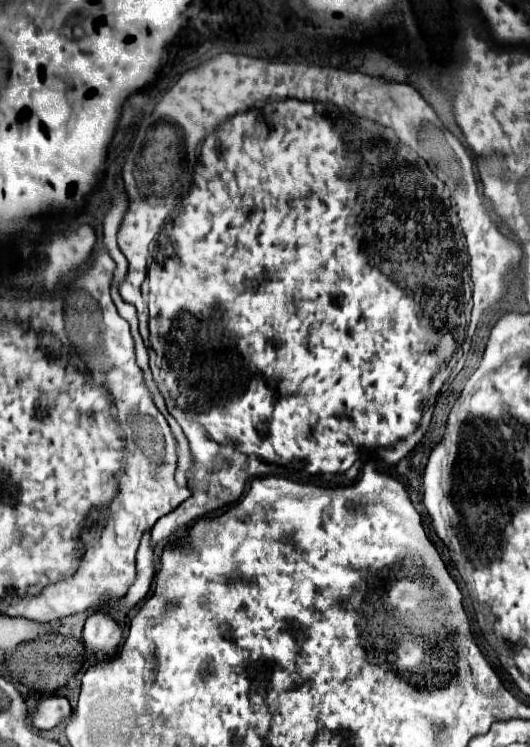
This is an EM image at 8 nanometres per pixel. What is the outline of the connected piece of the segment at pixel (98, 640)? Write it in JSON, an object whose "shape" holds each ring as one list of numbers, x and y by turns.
{"shape":[[96,613,92,617,88,617,84,631,82,631,82,643,92,649,96,655,114,655,116,647,120,643,120,625,116,625,116,621,112,621,110,615,106,613]]}

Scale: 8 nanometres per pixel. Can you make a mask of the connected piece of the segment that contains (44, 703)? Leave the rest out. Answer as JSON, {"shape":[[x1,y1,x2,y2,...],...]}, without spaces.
{"shape":[[50,695,38,701,32,713,32,725,36,729,54,729,60,721,64,721,64,717,68,717,68,713,72,713,68,699]]}

